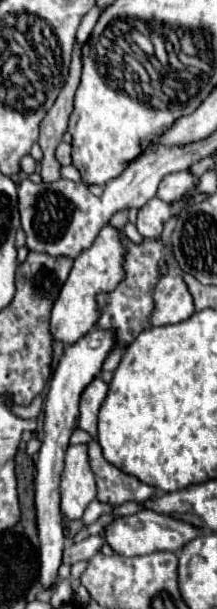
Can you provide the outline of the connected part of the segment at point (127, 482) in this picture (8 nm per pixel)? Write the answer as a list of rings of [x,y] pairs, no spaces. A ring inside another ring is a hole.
[[[96,441],[88,445],[88,455],[90,455],[90,465],[96,475],[96,485],[98,485],[98,499],[102,503],[110,503],[114,507],[126,503],[126,501],[146,501],[148,497],[156,495],[156,489],[138,481],[132,475],[122,473],[114,465],[110,465],[102,457],[102,449]]]

